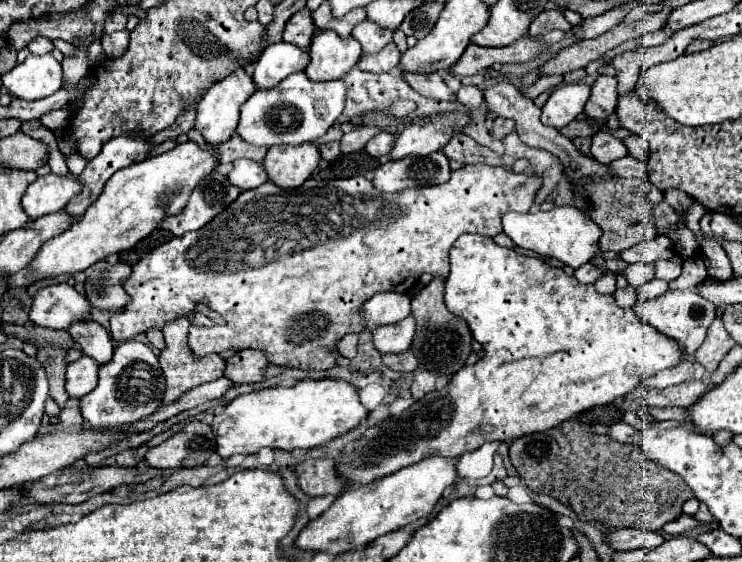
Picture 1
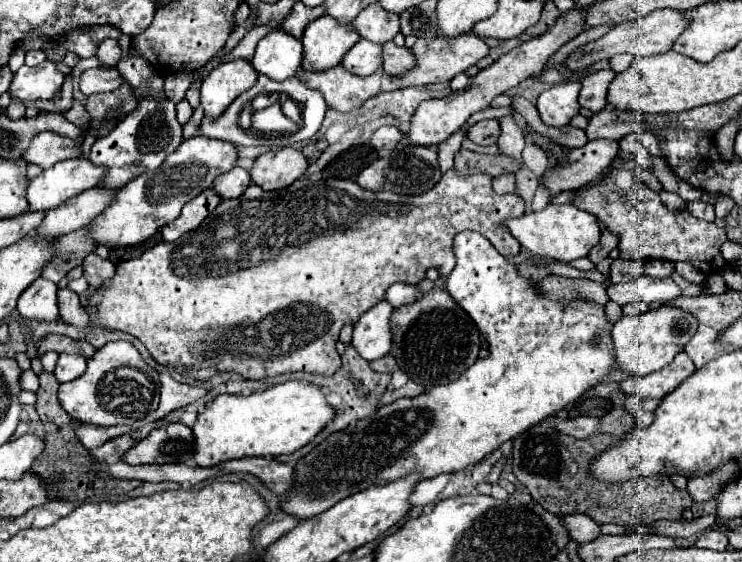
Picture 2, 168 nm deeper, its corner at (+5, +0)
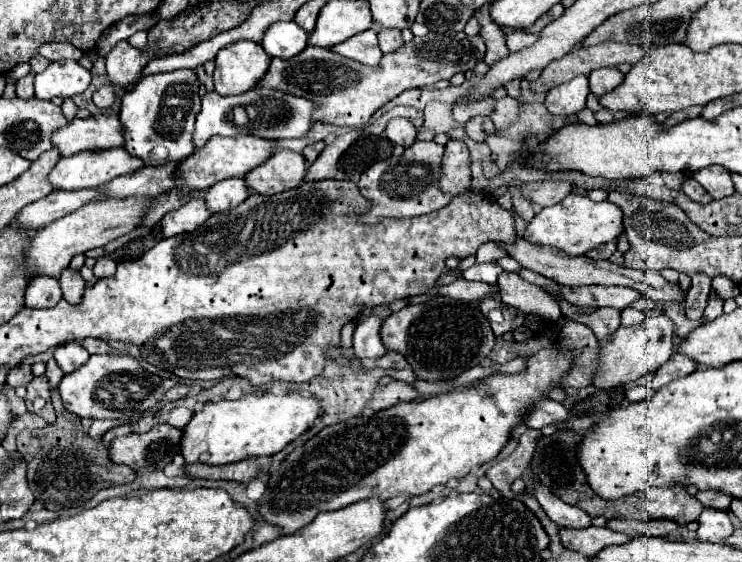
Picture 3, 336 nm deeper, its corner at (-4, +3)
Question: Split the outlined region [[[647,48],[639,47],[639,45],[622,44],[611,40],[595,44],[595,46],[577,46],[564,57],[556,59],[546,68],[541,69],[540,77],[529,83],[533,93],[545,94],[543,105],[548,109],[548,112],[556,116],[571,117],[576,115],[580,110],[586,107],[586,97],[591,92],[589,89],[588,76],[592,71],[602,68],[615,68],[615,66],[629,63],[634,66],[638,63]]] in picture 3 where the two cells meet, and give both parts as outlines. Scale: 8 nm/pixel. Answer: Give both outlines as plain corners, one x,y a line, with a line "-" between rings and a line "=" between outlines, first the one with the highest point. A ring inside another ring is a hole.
611,40
595,44
595,46
577,46
577,48
566,53
564,57
550,62
546,68
541,69
542,74
540,74
540,77
530,82
529,86
533,93
546,94
550,89
571,81
577,75
589,76
596,69
615,68
615,66
624,63
629,63
631,66
634,66
635,63
638,63
638,61
644,58
647,50
647,48
639,47
639,45
622,44
=
577,75
547,91
543,105
553,115
571,117
586,107
586,97
590,92
588,76

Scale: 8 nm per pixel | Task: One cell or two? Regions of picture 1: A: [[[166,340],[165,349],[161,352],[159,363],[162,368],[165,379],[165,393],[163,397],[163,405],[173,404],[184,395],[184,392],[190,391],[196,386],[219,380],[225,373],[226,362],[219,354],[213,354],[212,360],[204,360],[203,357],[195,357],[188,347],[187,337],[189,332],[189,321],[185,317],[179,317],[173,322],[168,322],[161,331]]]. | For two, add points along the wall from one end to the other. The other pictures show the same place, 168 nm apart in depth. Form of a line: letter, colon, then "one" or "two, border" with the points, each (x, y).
A: one

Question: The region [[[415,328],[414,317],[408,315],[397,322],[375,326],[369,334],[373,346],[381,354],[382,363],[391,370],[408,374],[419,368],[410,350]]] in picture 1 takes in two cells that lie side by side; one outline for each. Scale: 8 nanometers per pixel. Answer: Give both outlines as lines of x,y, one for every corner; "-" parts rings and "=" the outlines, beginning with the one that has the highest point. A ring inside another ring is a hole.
408,315
397,322
375,326
369,338
379,354
400,354
410,349
415,328
414,317
=
410,349
406,352
400,352
400,354
381,355
381,359
383,364
395,372
408,374
419,368
417,358

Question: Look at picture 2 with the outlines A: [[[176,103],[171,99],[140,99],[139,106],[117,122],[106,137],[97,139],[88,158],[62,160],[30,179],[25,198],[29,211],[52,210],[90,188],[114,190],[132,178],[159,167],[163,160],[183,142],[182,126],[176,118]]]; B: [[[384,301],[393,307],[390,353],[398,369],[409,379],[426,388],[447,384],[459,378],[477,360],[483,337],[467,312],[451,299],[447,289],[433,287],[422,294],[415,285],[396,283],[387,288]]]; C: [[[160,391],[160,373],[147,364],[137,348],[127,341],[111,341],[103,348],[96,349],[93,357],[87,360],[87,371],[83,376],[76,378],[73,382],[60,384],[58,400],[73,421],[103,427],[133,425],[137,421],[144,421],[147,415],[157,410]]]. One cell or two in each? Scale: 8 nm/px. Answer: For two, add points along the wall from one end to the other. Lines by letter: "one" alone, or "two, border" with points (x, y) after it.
A: two, border (88, 158), (104, 172), (96, 186)
B: two, border (422, 294), (414, 301), (393, 309)
C: one

